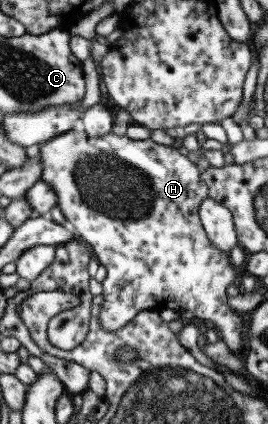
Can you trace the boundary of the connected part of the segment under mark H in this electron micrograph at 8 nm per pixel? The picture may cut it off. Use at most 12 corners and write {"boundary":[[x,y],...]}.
{"boundary":[[74,127],[41,180],[106,266],[105,331],[213,321],[242,356],[229,253],[173,146]]}

